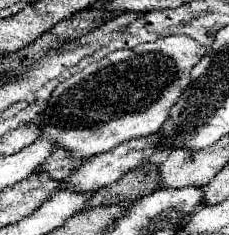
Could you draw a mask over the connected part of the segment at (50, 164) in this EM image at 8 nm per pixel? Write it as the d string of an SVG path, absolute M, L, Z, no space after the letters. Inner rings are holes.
M55 149L55 153L45 161L45 165L39 165L35 173L49 173L49 177L53 179L65 179L65 175L69 175L81 163L83 159L71 157L65 149Z

